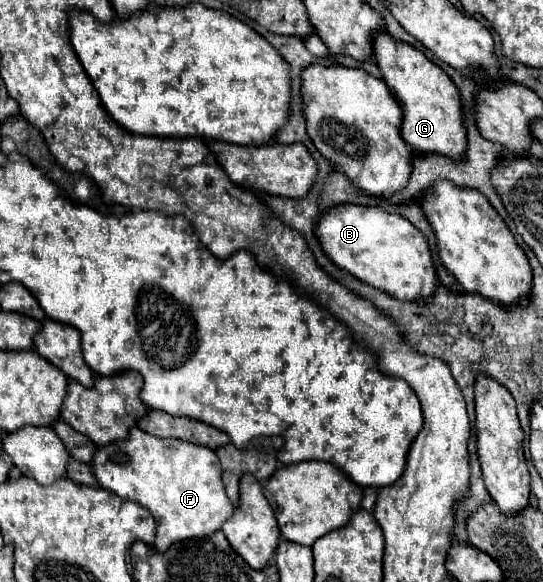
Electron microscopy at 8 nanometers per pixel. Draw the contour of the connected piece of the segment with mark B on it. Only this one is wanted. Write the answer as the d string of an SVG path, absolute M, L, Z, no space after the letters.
M338 207L338 211L322 213L322 217L316 225L316 235L322 243L322 249L330 255L330 259L336 265L350 271L354 277L362 279L364 283L370 283L372 287L378 287L380 291L394 295L396 299L428 303L432 299L432 295L436 293L436 287L440 285L426 237L422 235L420 229L416 229L402 215L388 213L380 207Z

